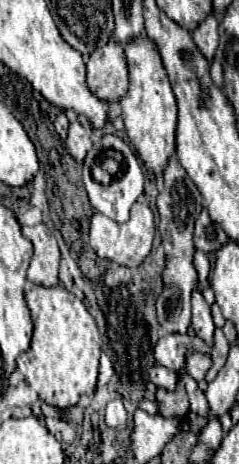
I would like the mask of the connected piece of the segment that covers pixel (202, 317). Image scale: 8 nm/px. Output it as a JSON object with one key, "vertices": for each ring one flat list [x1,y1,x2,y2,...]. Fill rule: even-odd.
{"vertices":[[198,289,192,291,192,327,198,337,202,337,208,345,212,345,214,321,210,315,210,305,204,301,204,297]]}

